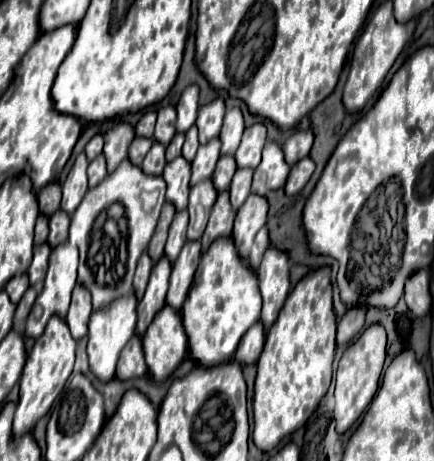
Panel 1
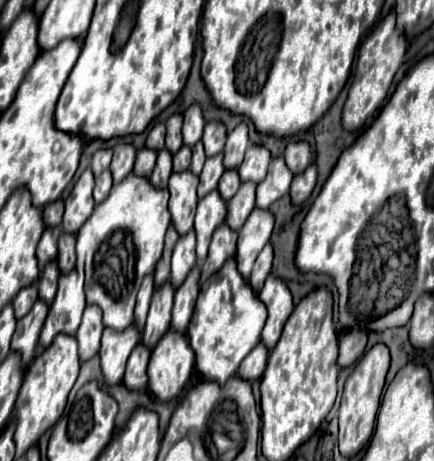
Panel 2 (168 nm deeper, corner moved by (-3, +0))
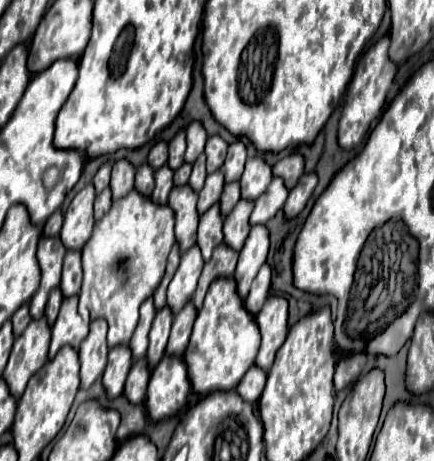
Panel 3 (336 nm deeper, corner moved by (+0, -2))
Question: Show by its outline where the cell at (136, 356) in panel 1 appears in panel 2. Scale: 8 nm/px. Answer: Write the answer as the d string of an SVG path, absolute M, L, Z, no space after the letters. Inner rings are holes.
M138 344L134 352L130 354L130 360L126 364L126 374L124 374L124 386L130 390L140 390L148 384L148 360L150 360L150 350L144 344Z

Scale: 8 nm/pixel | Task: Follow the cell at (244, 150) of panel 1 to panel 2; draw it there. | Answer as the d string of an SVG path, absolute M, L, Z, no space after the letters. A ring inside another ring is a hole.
M250 144L250 148L246 150L246 156L244 156L244 162L238 168L240 178L244 182L246 180L252 180L252 182L264 180L268 164L270 164L270 158L272 156L270 156L270 152L268 152L266 146L262 146L262 144Z

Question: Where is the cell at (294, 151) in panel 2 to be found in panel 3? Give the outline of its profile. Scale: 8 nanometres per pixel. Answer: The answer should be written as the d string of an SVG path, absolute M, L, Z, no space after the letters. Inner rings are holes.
M291 154L291 156L287 156L287 158L283 158L283 160L279 160L275 166L273 166L273 174L275 176L279 176L279 178L283 178L283 182L285 182L285 186L291 190L295 184L297 184L297 180L301 178L301 174L303 174L303 156L301 154Z

